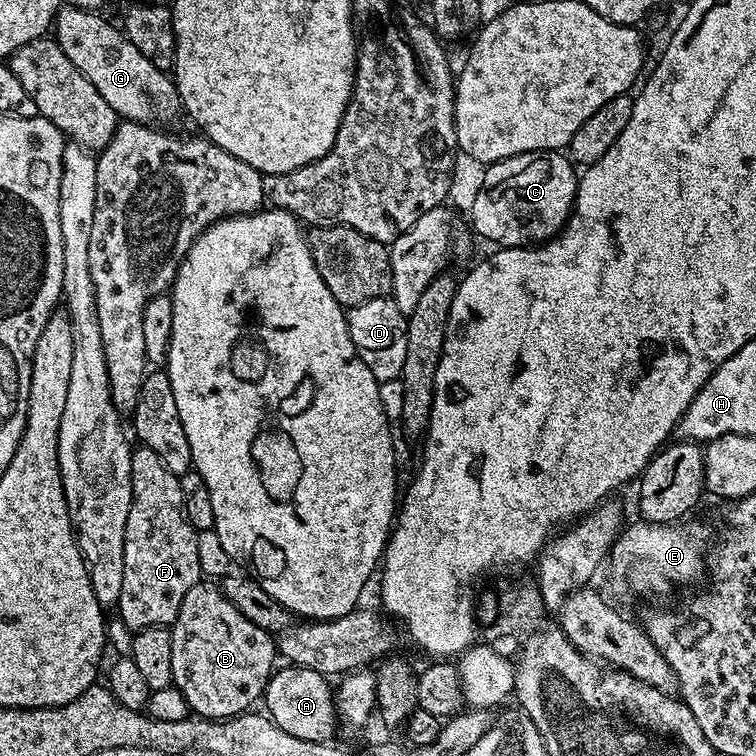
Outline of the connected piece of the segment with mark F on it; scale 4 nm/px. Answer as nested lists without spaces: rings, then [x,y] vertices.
[[[143,446],[132,449],[130,470],[133,501],[126,519],[125,566],[118,619],[133,634],[144,628],[170,626],[178,618],[182,598],[190,586],[201,583],[197,529],[186,518],[180,477],[166,470],[166,462]]]

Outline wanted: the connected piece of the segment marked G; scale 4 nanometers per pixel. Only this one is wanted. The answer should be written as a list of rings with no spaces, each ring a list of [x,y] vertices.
[[[61,7],[56,13],[54,39],[62,46],[62,54],[82,70],[82,74],[110,102],[121,121],[133,124],[168,126],[176,115],[181,115],[182,105],[175,79],[158,70],[134,42],[130,42],[119,27],[100,17],[99,11],[87,12],[81,8]]]

